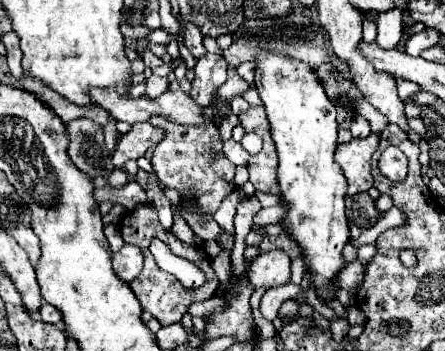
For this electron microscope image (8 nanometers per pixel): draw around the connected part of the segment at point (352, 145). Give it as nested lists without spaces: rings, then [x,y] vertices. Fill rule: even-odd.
[[[370,134],[362,140],[350,140],[346,144],[340,144],[334,160],[342,168],[346,180],[348,180],[348,194],[354,196],[358,192],[368,192],[372,188],[372,176],[370,176],[370,158],[374,150],[378,148],[378,134]]]

